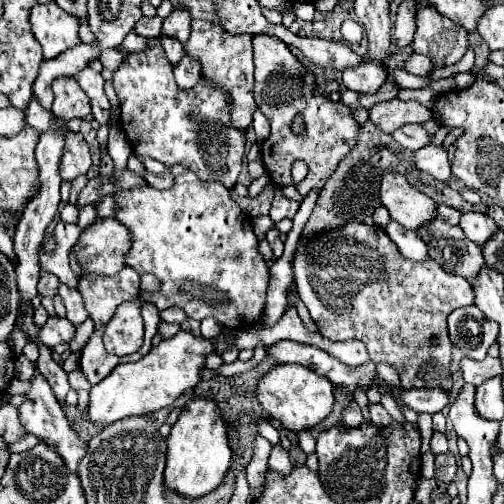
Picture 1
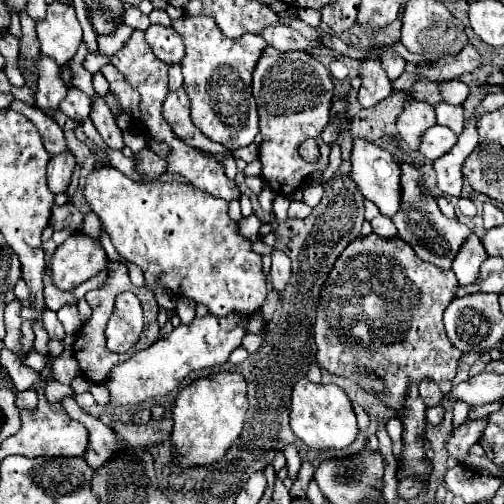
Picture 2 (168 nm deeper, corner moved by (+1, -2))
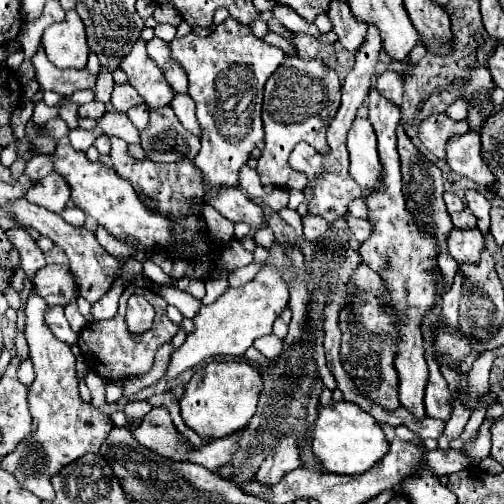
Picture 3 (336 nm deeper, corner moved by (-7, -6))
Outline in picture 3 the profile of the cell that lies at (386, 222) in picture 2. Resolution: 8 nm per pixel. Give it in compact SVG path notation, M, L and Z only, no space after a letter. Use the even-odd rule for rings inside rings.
M348 215L348 225L360 243L364 243L364 239L368 239L368 235L372 235L372 223L368 223L366 219L356 219L356 217Z

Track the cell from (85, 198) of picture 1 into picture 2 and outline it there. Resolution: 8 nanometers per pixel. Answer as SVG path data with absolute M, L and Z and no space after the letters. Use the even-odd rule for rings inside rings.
M66 203L62 207L58 207L58 205L52 207L52 215L50 215L48 225L54 231L58 231L58 229L70 229L72 227L74 233L82 233L82 225L80 225L82 221L84 221L82 213L72 203Z

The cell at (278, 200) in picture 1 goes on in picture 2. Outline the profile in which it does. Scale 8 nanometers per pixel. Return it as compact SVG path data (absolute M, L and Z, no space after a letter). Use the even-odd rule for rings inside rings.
M292 201L288 207L290 219L306 219L312 213L312 207L308 207L304 201Z

